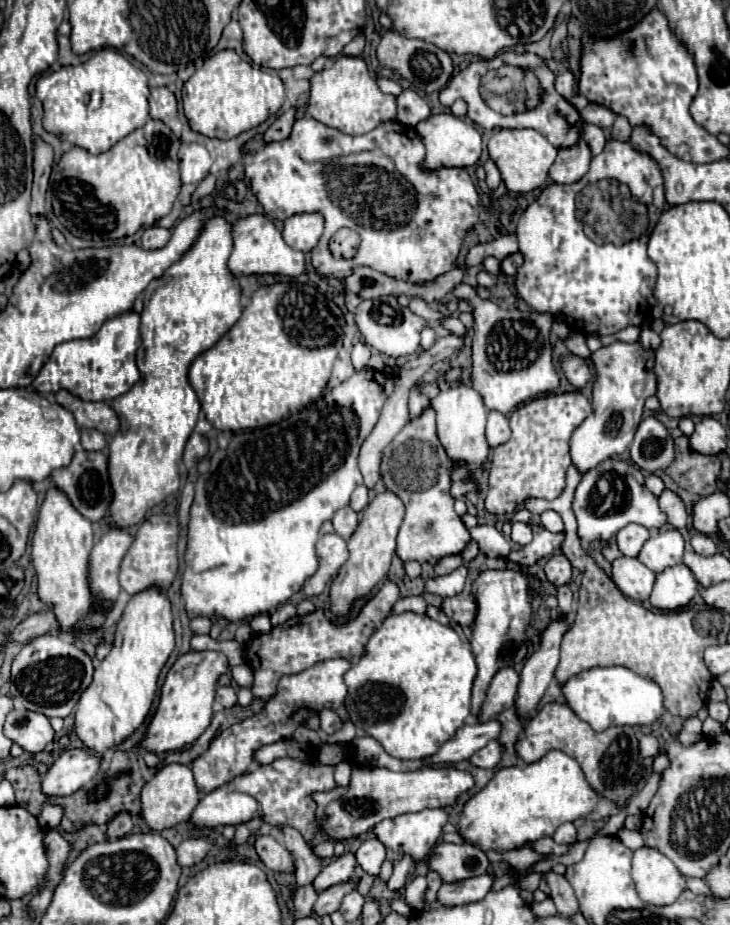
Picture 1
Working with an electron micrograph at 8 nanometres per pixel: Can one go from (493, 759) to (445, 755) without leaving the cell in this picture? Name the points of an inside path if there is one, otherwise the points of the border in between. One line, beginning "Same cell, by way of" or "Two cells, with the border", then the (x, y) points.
Two cells, with the border (469, 760), (470, 757), (474, 756), (474, 753), (477, 753), (480, 749), (482, 749), (482, 747), (485, 747), (490, 741), (498, 740)

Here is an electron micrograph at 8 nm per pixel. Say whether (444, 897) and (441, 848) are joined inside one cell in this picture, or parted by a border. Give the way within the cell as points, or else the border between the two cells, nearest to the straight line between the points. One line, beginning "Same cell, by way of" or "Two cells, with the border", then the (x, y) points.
Two cells, with the border (443, 882), (453, 883), (456, 881), (470, 880), (472, 877), (479, 877), (484, 875), (484, 873), (488, 872)

